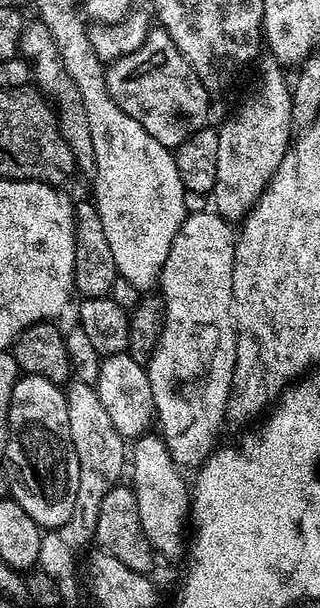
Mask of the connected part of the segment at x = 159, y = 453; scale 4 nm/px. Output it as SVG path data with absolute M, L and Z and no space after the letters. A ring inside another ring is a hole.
M146 433L137 438L130 449L130 483L138 503L139 523L155 554L162 554L168 559L181 558L186 549L186 526L191 510L190 487L178 473L179 468L163 438L152 434Z

